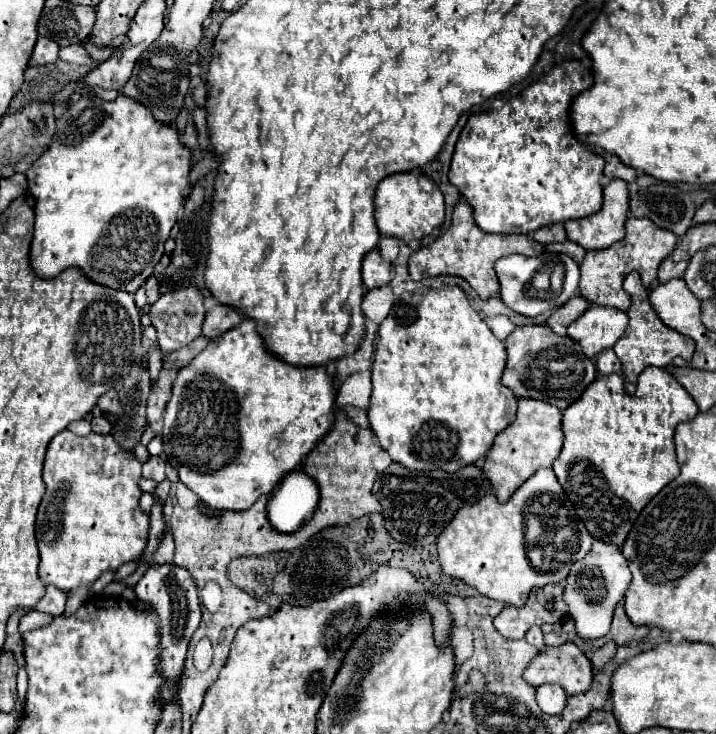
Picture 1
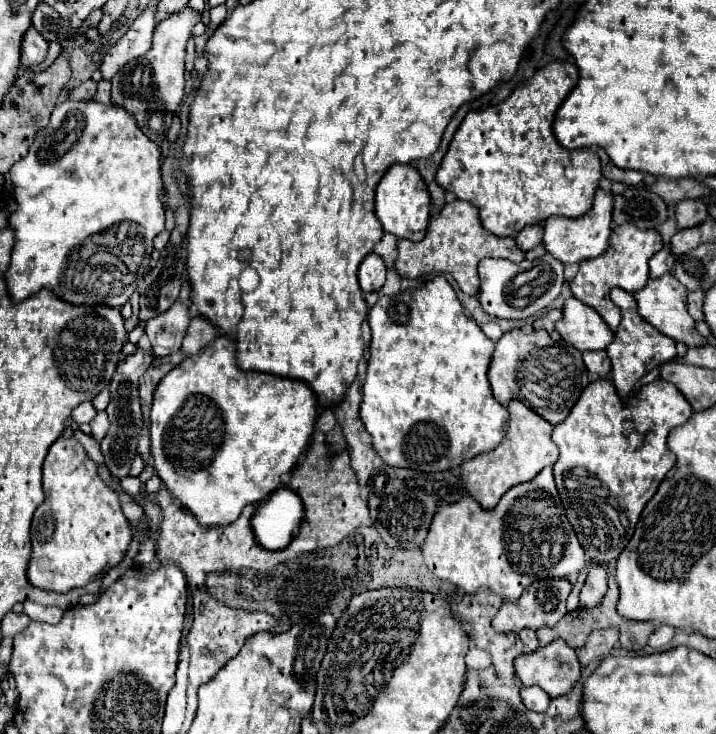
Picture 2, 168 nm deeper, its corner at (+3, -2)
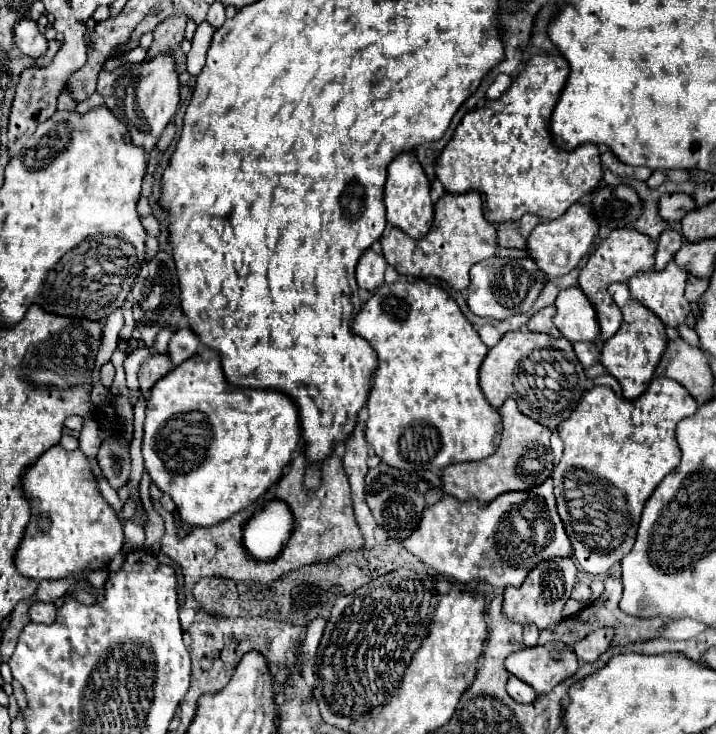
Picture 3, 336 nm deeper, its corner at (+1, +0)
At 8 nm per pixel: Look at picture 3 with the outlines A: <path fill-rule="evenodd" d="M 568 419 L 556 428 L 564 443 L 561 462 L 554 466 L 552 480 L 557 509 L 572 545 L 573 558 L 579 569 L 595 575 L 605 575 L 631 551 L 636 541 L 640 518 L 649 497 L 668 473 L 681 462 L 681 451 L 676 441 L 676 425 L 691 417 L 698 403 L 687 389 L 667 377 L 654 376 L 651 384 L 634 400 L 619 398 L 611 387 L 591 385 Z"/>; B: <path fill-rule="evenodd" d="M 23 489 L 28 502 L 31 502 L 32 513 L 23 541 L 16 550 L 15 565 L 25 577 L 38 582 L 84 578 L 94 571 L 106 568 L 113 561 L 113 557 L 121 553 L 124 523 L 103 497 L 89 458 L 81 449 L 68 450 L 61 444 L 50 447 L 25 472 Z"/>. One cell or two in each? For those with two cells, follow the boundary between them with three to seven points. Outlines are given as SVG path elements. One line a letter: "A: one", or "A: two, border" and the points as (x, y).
A: one
B: one

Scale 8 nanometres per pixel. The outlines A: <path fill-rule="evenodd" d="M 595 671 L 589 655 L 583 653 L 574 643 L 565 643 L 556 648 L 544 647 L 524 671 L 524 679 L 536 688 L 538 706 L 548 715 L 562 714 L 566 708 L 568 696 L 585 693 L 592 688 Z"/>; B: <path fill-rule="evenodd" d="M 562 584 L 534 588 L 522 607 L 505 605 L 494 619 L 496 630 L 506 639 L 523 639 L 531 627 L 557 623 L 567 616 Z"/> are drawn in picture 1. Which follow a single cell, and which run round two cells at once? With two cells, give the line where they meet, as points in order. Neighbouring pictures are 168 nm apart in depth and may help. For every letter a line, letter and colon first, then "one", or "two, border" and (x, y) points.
A: two, border (536, 688), (542, 684), (555, 683), (569, 695)
B: one

